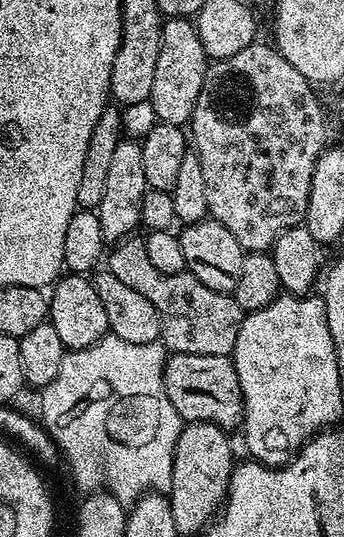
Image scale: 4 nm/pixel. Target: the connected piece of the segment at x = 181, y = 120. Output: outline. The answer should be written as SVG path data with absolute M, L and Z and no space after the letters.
M165 18L162 41L158 49L158 65L154 68L154 89L151 97L159 122L184 127L191 120L209 66L210 60L196 32L195 22L191 18Z

